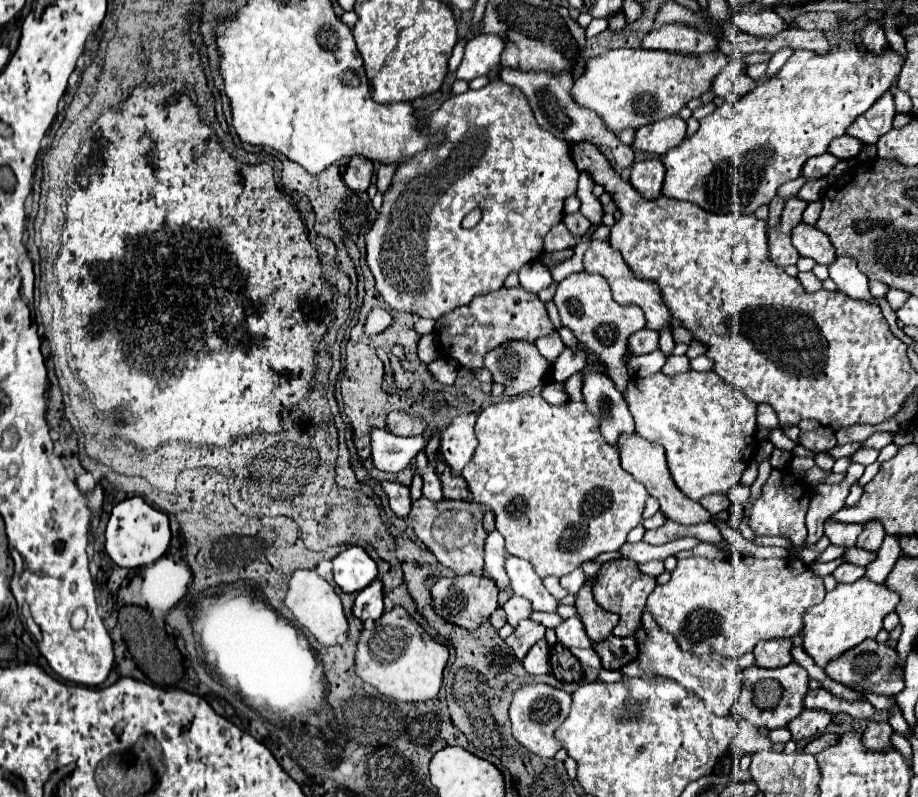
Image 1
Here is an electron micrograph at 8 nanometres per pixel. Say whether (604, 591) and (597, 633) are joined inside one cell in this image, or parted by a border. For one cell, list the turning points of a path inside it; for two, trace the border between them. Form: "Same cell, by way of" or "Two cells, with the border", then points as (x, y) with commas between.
Two cells, with the border (591, 580), (595, 600), (607, 612), (612, 612), (619, 616), (619, 623), (615, 626), (612, 635)

